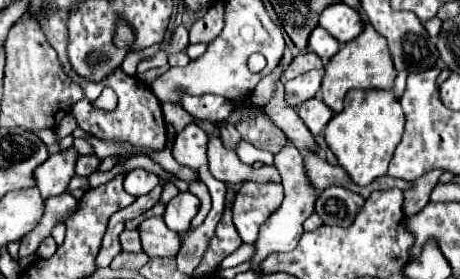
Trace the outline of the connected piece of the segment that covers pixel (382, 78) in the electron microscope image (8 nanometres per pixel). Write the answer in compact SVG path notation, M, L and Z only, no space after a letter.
M370 22L364 24L364 32L354 38L352 42L346 42L338 54L324 66L324 78L322 78L322 102L334 112L342 112L342 102L348 90L352 88L392 88L396 78L396 70L392 64L392 56L388 50L386 40L372 28Z

